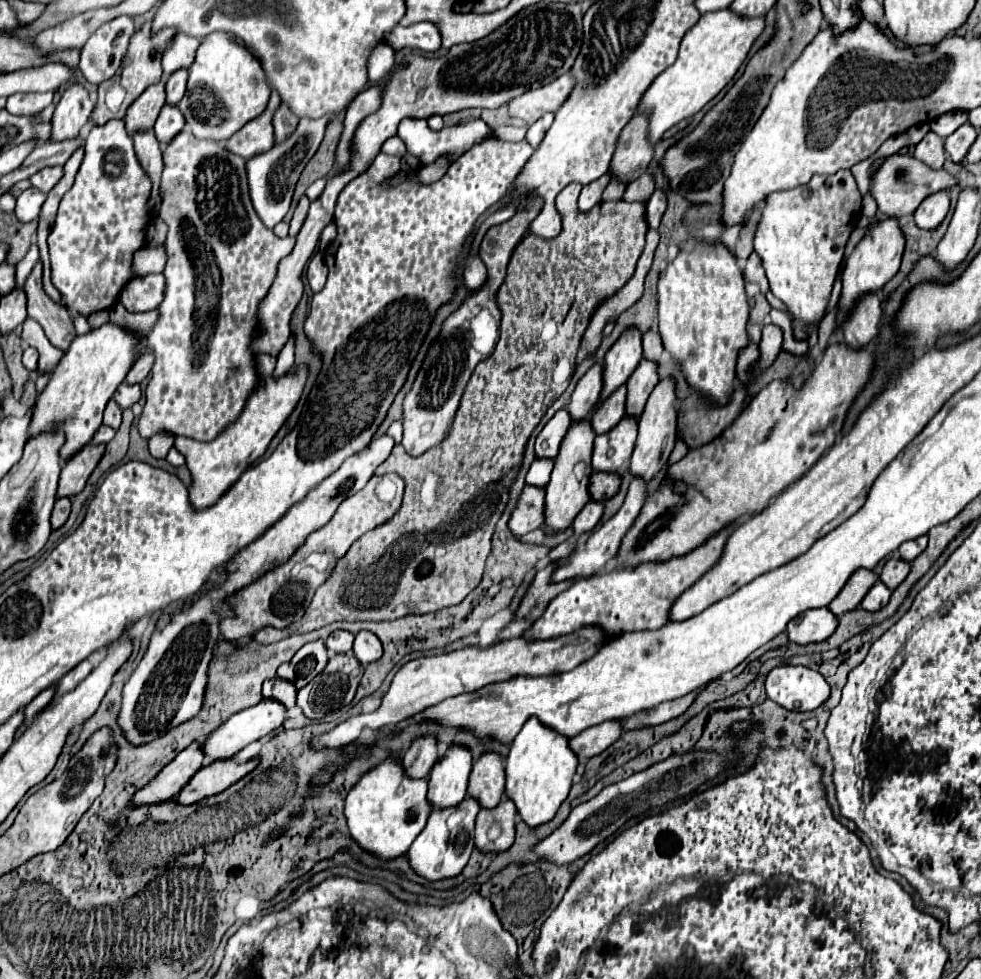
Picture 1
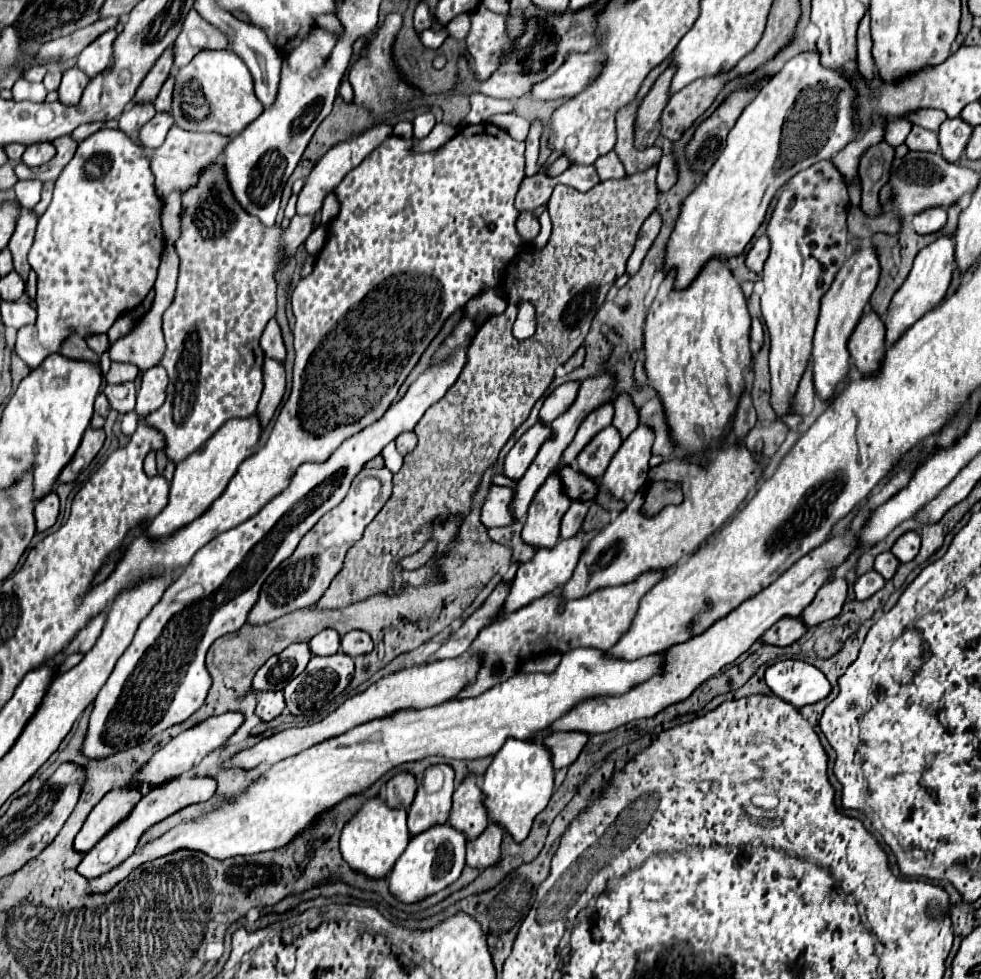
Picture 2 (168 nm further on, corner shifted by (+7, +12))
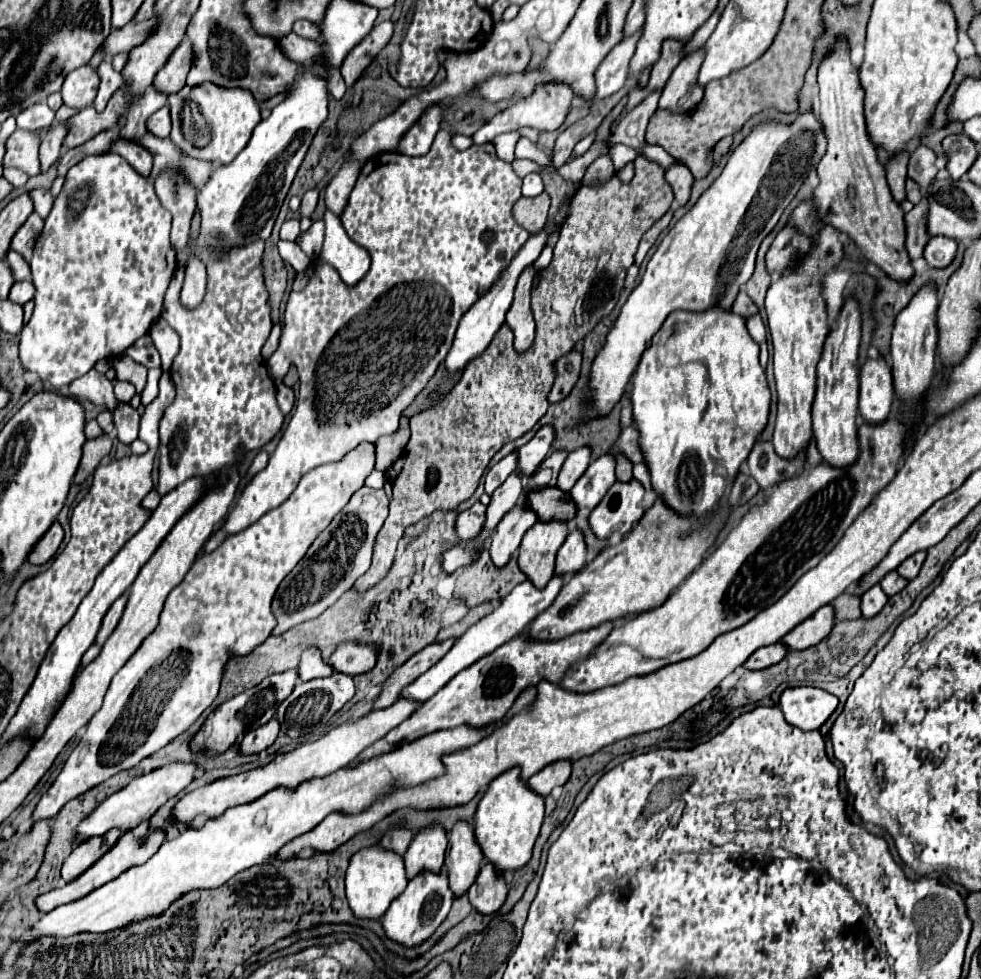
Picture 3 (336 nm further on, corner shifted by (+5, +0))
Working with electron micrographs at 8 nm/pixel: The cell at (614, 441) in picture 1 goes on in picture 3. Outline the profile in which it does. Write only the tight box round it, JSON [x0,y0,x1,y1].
[571,453,615,509]

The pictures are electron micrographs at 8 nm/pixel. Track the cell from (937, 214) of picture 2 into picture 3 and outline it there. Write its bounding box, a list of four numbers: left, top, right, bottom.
[925,237,957,267]

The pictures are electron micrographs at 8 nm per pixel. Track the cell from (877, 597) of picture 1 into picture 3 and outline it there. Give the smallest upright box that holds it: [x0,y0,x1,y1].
[861,585,887,617]

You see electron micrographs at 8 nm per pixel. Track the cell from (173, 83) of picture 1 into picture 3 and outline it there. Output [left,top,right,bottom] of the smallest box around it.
[145,105,171,139]

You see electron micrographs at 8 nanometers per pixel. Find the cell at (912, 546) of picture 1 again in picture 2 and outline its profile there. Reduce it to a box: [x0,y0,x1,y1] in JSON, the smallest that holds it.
[891,531,921,563]

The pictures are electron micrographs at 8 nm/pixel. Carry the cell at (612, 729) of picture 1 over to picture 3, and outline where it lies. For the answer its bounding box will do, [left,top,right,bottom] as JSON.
[527,761,571,797]

